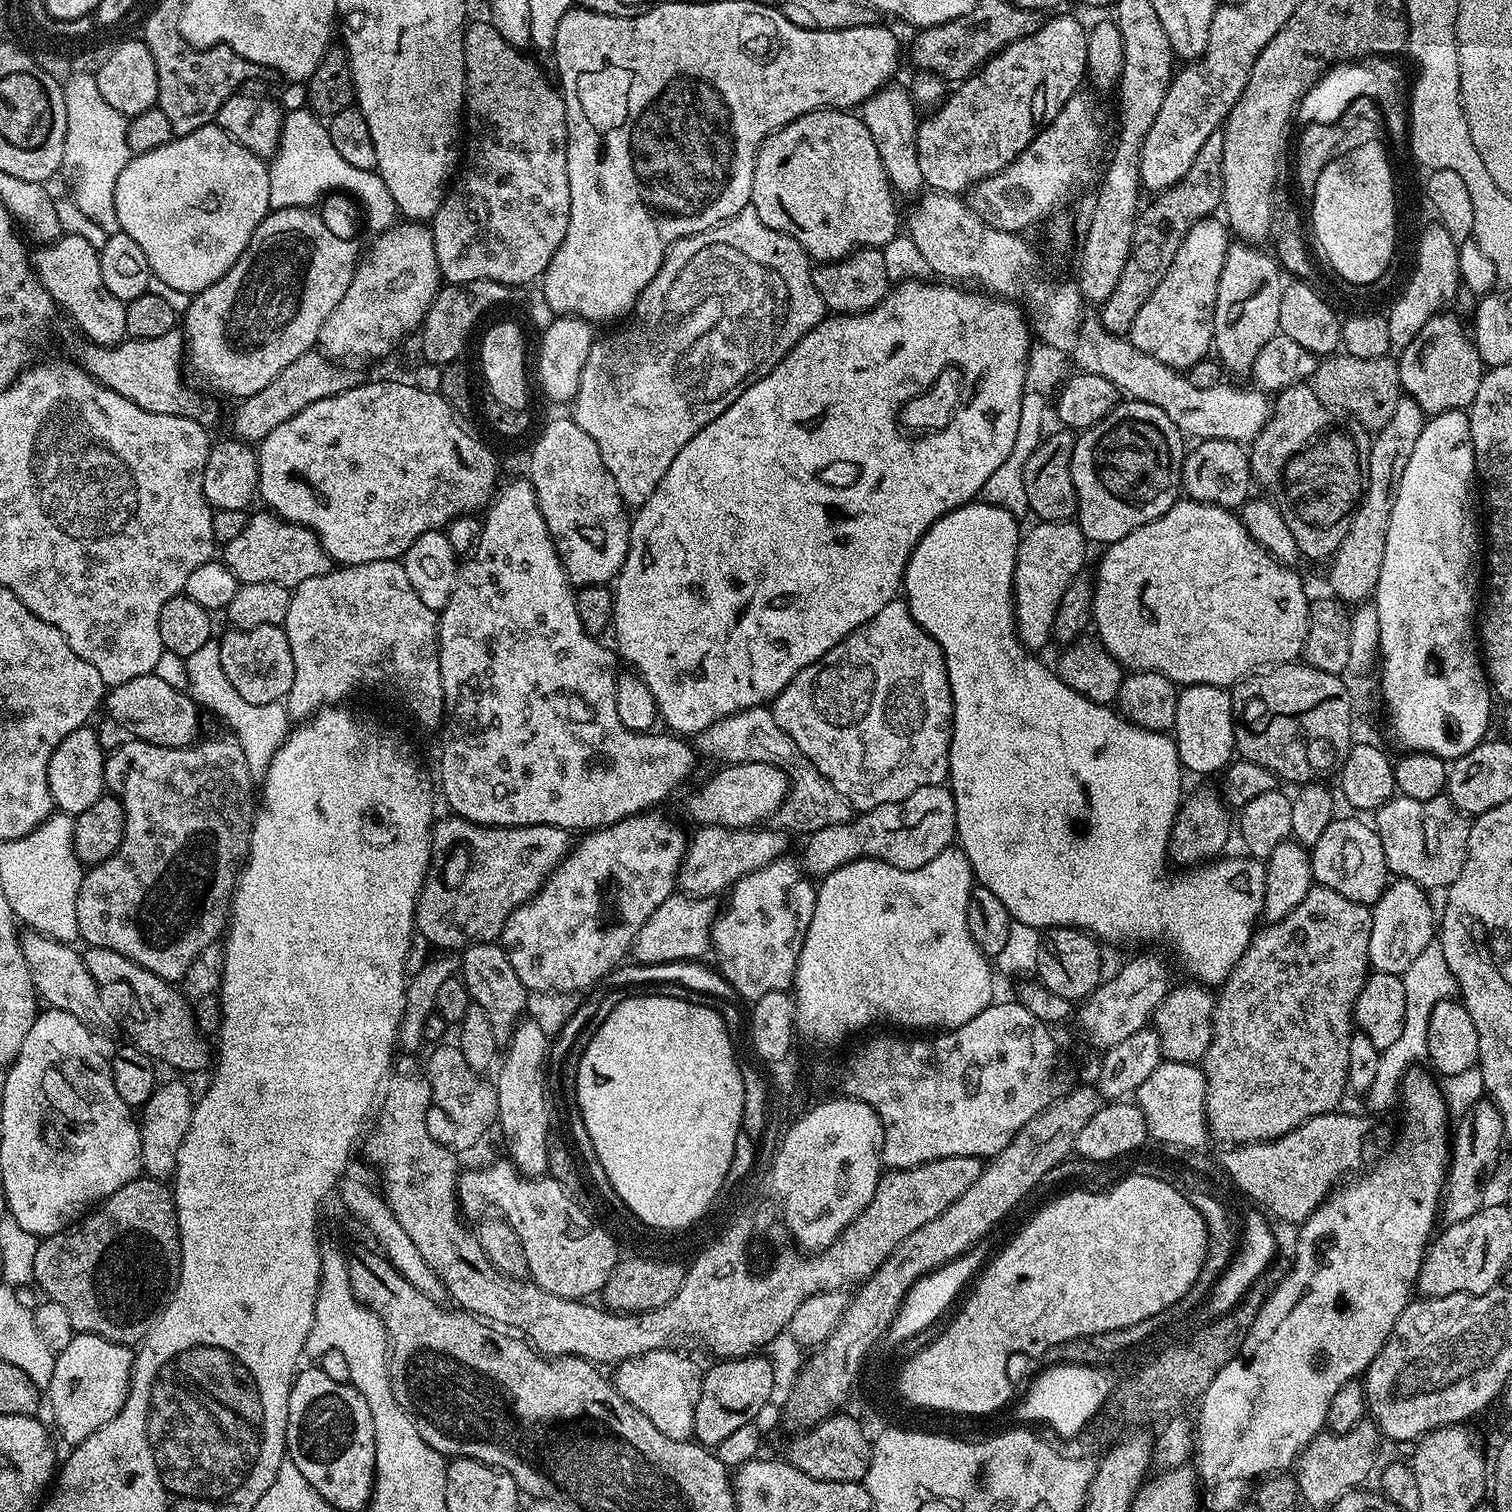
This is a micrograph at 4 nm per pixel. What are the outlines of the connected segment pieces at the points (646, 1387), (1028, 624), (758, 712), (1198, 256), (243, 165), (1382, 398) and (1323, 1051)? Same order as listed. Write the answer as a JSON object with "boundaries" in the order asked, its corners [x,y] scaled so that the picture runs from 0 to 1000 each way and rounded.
{"boundaries":[[[[428,894],[420,899],[413,899],[409,903],[409,907],[413,913],[415,913],[415,918],[412,919],[413,925],[417,929],[422,930],[422,933],[427,935],[440,951],[446,952],[458,952],[460,943],[459,937],[463,924],[463,914],[464,905],[462,905],[455,897],[450,894],[441,895],[442,899],[436,899],[437,897],[433,894]]],[[[704,345],[694,347],[683,346],[683,349],[677,353],[675,363],[672,367],[672,379],[669,383],[669,396],[672,401],[672,417],[675,426],[681,430],[688,430],[690,425],[696,423],[697,406],[700,406],[700,398],[702,398],[702,393],[705,393],[705,388],[715,380],[714,375],[717,373],[717,362],[718,358],[714,346]]],[[[510,468],[495,468],[493,471],[487,471],[484,474],[478,475],[470,479],[466,484],[462,485],[459,489],[460,494],[464,501],[469,500],[471,503],[477,503],[477,506],[493,505],[493,504],[504,504],[511,505],[513,508],[521,511],[522,526],[527,529],[526,534],[530,542],[534,544],[535,551],[540,550],[548,546],[560,545],[564,542],[565,535],[554,522],[542,511],[528,496],[528,493],[512,478]]],[[[806,145],[794,146],[786,153],[771,184],[753,205],[747,224],[750,229],[774,243],[785,245],[800,235],[802,227],[802,206],[804,202],[806,184],[812,170],[813,153]]],[[[142,81],[137,82],[122,90],[116,90],[112,95],[107,97],[104,100],[99,100],[93,103],[88,103],[83,112],[81,112],[81,115],[78,115],[78,120],[75,123],[75,139],[78,142],[79,153],[83,153],[86,157],[89,157],[89,160],[91,160],[91,163],[94,165],[94,168],[97,168],[97,173],[100,182],[107,184],[108,187],[110,187],[115,192],[129,194],[136,192],[151,181],[152,176],[155,176],[155,173],[157,173],[160,165],[163,165],[169,150],[177,142],[179,140],[177,108],[173,104],[165,102],[165,99],[163,99],[157,94],[153,93]]],[[[882,234],[871,240],[866,255],[878,270],[884,273],[892,272],[899,282],[907,287],[914,285],[919,276],[922,276],[922,269],[927,264],[926,241],[920,235],[903,238]]],[[[869,586],[851,604],[851,607],[838,612],[837,616],[831,616],[829,618],[828,624],[823,630],[819,630],[816,642],[812,645],[806,654],[802,667],[802,686],[799,693],[796,696],[795,706],[796,708],[796,737],[799,742],[799,748],[810,756],[810,758],[819,758],[821,757],[833,757],[837,754],[844,754],[851,749],[855,749],[859,743],[863,743],[870,738],[874,738],[876,735],[882,735],[884,730],[888,726],[892,720],[892,695],[893,687],[896,682],[896,669],[897,661],[901,655],[903,648],[906,645],[905,629],[906,628],[906,615],[907,614],[907,601],[905,599],[893,597],[893,594],[888,594],[879,587]]]]}

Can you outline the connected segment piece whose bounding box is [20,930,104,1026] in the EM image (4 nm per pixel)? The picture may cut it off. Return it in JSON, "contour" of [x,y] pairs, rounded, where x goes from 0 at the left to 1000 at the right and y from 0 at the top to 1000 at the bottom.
{"contour":[[[17,616],[13,622],[15,631],[17,634],[17,639],[21,645],[21,649],[24,653],[24,658],[31,666],[38,667],[42,669],[49,671],[53,677],[63,679],[63,677],[69,672],[69,661],[66,651],[62,649],[62,647],[56,638],[56,633],[52,629],[50,630],[48,624],[42,624],[40,622],[34,622],[32,619],[27,619],[26,616]]]}

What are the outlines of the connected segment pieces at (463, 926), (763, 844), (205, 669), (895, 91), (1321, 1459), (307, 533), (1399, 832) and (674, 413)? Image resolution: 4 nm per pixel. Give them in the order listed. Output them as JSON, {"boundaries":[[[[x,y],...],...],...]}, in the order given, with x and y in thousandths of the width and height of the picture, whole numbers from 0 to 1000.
{"boundaries":[[[[301,538],[297,540],[297,542],[289,542],[286,546],[286,573],[275,598],[275,616],[291,627],[288,628],[306,628],[312,624],[325,624],[330,622],[331,616],[339,603],[361,585],[373,569],[377,563],[377,550],[375,548],[364,548],[363,545],[326,548],[305,542]]],[[[466,546],[460,554],[457,554],[452,569],[450,573],[448,587],[456,593],[466,594],[476,593],[476,590],[483,588],[487,582],[499,575],[504,575],[509,570],[515,569],[522,563],[521,553],[519,550],[513,550],[511,546],[499,548],[475,548]]],[[[140,423],[134,427],[130,432],[122,435],[125,454],[124,457],[130,466],[138,468],[146,474],[155,483],[154,487],[160,493],[163,509],[168,517],[174,517],[177,511],[179,504],[192,483],[192,474],[190,468],[187,465],[177,465],[171,467],[159,461],[157,456],[152,452],[152,448],[147,441],[146,430],[144,424]]],[[[593,54],[588,55],[568,69],[567,76],[573,86],[575,86],[575,91],[578,91],[578,97],[581,97],[581,104],[583,104],[583,110],[591,125],[595,129],[596,127],[598,130],[605,130],[612,124],[612,121],[610,112],[607,110],[606,99],[607,73],[603,68],[603,60],[600,58],[595,58]]],[[[902,938],[898,943],[896,943],[896,946],[893,946],[890,948],[885,948],[884,950],[878,946],[874,946],[870,950],[867,952],[862,959],[860,960],[858,964],[858,972],[860,974],[856,974],[856,978],[860,983],[860,989],[862,994],[865,994],[868,997],[878,997],[884,993],[885,991],[890,989],[891,987],[899,985],[905,979],[905,976],[911,973],[910,965],[913,963],[913,952],[914,953],[914,948],[907,938]]],[[[174,338],[170,341],[165,341],[162,350],[147,362],[147,372],[159,386],[181,385],[192,390],[202,382],[210,382],[220,378],[220,370],[217,368],[212,356],[204,349],[192,347],[191,344],[186,344],[179,338]]],[[[924,526],[910,535],[909,547],[913,552],[918,576],[921,580],[934,582],[942,589],[957,589],[964,578],[967,578],[967,573],[971,567],[974,542],[964,536],[957,526],[945,529]]],[[[495,136],[491,138],[488,142],[485,142],[485,144],[470,152],[447,159],[439,167],[438,176],[430,187],[430,189],[425,192],[419,204],[419,208],[412,215],[413,217],[411,220],[405,220],[403,222],[398,223],[397,225],[397,223],[392,224],[388,239],[385,242],[381,263],[377,267],[378,270],[377,275],[382,282],[385,282],[385,284],[388,284],[388,287],[390,287],[390,290],[393,290],[393,295],[396,295],[398,300],[398,306],[401,311],[403,311],[410,325],[410,329],[413,330],[416,337],[424,336],[427,329],[433,327],[435,319],[438,319],[438,313],[440,313],[443,306],[448,303],[448,298],[451,298],[451,295],[454,295],[454,292],[456,292],[456,290],[459,290],[462,284],[472,279],[472,276],[475,276],[475,274],[481,271],[495,255],[503,251],[507,247],[509,247],[509,245],[512,245],[512,242],[515,242],[515,239],[520,237],[522,231],[534,220],[538,218],[538,216],[541,216],[542,212],[546,211],[546,204],[544,200],[544,194],[541,194],[538,189],[538,179],[538,173],[532,164],[525,157],[515,152],[509,152],[509,149],[507,149],[507,147],[504,147],[504,144],[501,144],[500,140]]]]}

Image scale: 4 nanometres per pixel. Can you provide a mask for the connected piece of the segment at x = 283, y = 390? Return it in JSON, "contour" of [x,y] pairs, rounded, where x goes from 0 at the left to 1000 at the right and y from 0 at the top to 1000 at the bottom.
{"contour":[[[204,234],[200,237],[194,237],[179,255],[171,258],[171,261],[161,263],[156,270],[156,273],[153,275],[153,288],[157,291],[162,292],[171,292],[181,284],[181,282],[187,282],[194,274],[197,274],[202,269],[210,266],[214,262],[223,262],[229,257],[235,257],[237,253],[237,249],[235,245],[220,239],[214,234]]]}

